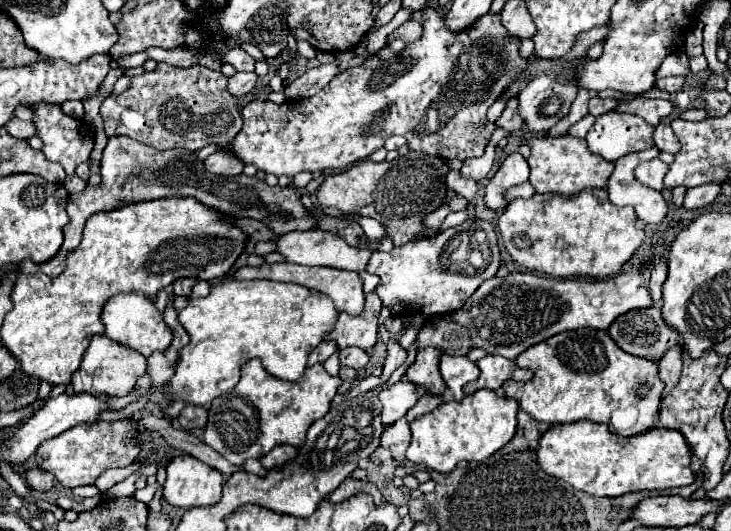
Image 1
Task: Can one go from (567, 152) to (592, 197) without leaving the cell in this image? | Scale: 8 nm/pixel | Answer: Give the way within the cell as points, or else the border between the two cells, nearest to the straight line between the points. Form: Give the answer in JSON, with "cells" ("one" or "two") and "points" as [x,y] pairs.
{"cells":"two","points":[[536,193],[560,194],[561,196],[565,197],[576,196],[577,194],[579,194],[579,192],[582,192],[587,188],[606,189]]}

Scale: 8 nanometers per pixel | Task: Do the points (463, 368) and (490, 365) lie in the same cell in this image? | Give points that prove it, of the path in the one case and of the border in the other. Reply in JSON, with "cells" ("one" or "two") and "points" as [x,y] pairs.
{"cells":"two","points":[[466,395],[463,392],[463,388],[469,382],[477,380],[480,376],[477,363]]}

